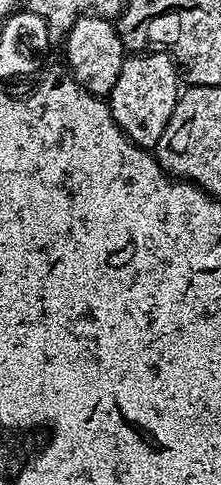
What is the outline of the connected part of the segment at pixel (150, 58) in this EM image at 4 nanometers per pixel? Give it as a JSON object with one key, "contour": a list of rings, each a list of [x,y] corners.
{"contour":[[[133,52],[126,57],[123,68],[119,68],[119,80],[107,95],[109,111],[119,124],[126,138],[142,148],[156,147],[171,112],[175,112],[179,93],[179,71],[177,63],[165,52]]]}

